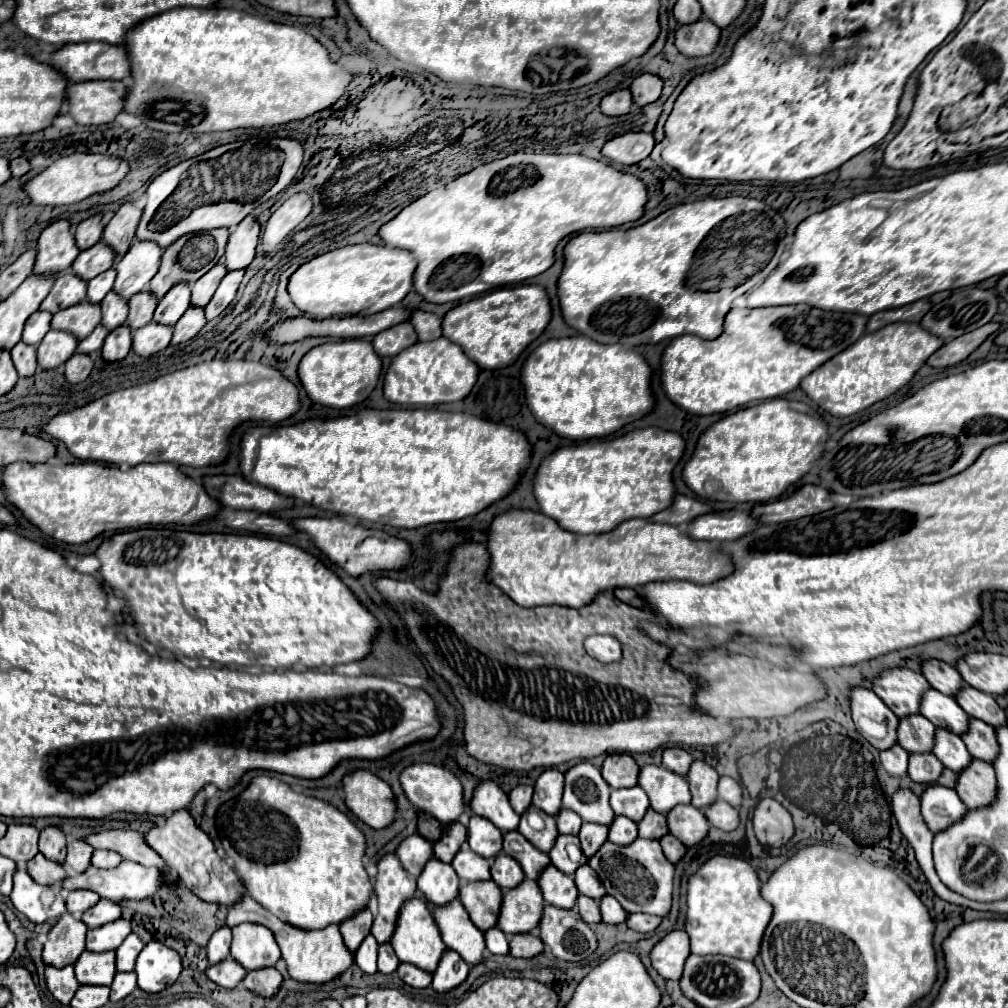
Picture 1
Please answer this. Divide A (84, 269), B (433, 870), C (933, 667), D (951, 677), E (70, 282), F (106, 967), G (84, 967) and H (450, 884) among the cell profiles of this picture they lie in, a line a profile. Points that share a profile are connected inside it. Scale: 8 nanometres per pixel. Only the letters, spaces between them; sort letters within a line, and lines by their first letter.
A
B H
C D
E
F G

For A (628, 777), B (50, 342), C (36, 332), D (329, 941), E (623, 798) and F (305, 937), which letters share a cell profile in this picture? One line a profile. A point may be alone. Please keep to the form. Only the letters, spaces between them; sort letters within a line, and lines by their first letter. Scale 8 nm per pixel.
A
B
C
D F
E

